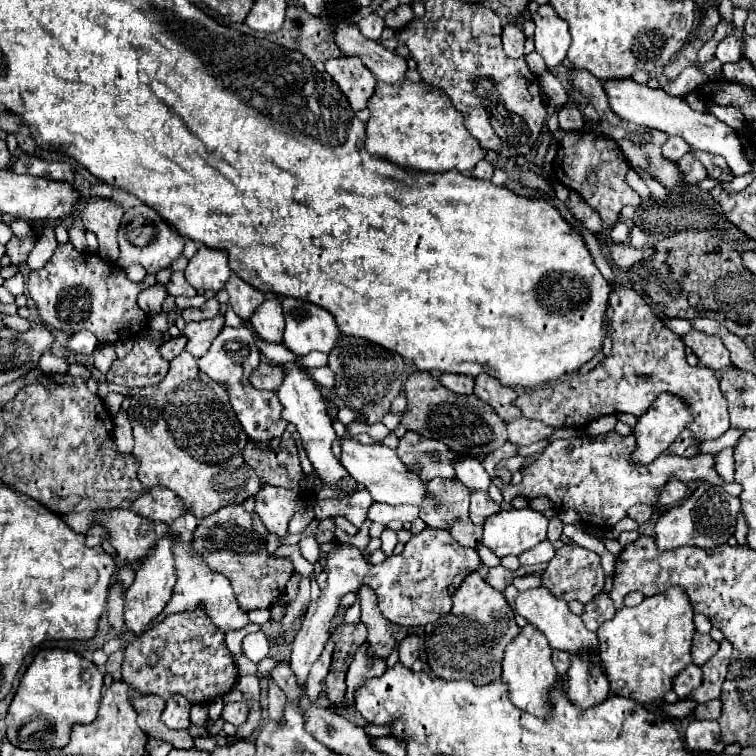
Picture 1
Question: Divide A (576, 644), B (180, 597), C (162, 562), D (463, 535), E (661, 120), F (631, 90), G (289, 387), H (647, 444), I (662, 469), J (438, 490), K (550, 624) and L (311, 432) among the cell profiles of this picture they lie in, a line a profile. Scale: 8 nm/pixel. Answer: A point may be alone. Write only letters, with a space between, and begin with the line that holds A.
A K
B
C
D J
E F
G L
H
I

